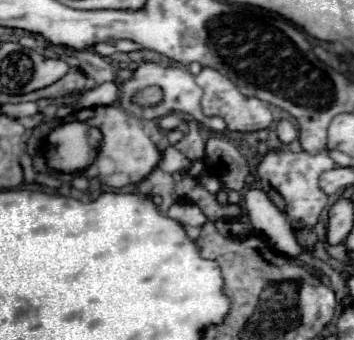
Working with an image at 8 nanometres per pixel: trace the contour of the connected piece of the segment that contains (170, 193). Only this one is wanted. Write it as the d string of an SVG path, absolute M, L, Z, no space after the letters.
M158 167L146 179L140 181L138 191L142 195L148 195L148 197L160 195L162 197L162 203L160 203L162 213L166 213L170 209L170 205L174 205L178 201L176 193L174 193L174 177L170 173L164 173Z

